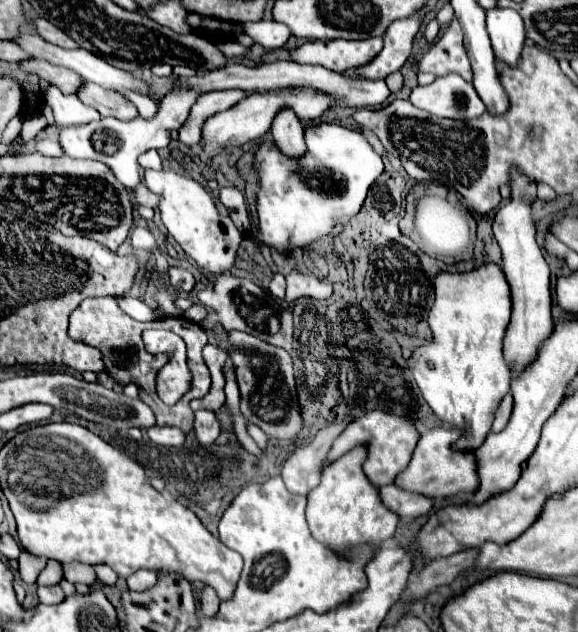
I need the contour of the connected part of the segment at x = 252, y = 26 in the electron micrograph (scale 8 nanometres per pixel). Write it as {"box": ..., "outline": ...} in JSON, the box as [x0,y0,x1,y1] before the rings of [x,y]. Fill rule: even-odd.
{"box":[239,20,289,50],"outline":[[[259,20],[256,22],[245,22],[239,24],[239,28],[249,36],[253,36],[255,44],[261,44],[263,48],[275,50],[285,46],[289,38],[289,28],[285,24],[279,24],[274,20]]]}

